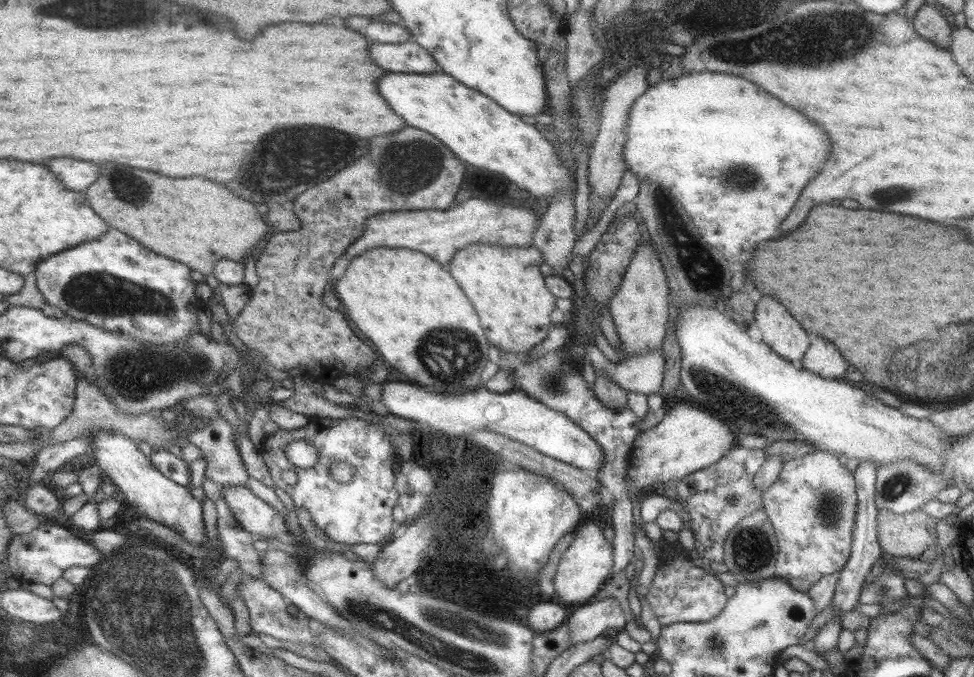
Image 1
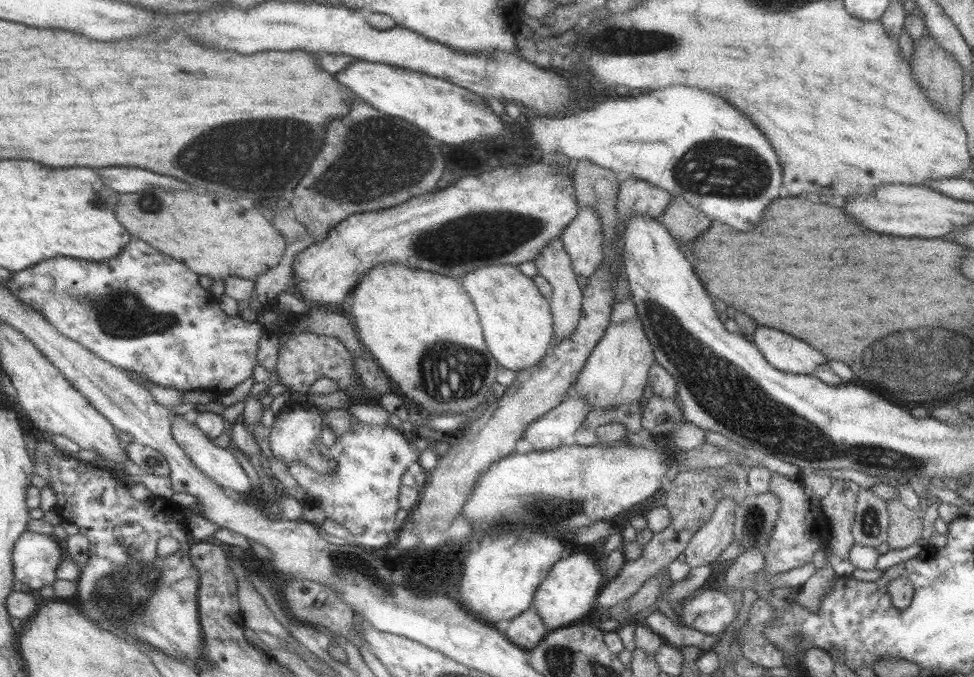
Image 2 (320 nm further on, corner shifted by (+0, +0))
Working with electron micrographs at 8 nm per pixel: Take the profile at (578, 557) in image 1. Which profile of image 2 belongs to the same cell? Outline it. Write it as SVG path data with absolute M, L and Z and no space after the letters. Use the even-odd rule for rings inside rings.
M583 550L570 552L569 556L553 564L541 584L538 584L531 603L532 609L541 618L546 632L581 623L587 619L595 608L596 598L600 593L599 584L603 577L605 576L601 575L599 566Z

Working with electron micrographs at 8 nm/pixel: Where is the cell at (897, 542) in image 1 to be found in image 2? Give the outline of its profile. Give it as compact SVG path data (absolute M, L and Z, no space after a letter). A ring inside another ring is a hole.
M899 499L886 502L888 516L887 540L889 549L905 548L919 542L923 530L922 516L907 508Z

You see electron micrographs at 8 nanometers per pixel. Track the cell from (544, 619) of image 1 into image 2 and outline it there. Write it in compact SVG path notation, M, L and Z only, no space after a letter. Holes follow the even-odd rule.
M530 607L501 625L501 633L512 644L530 650L547 633L540 620L539 615Z

